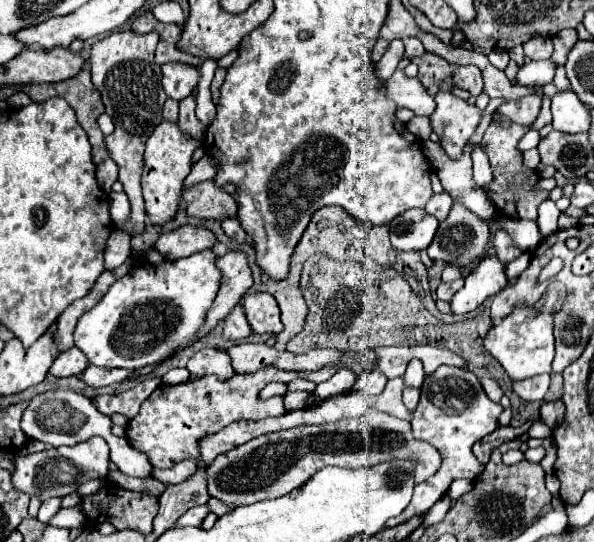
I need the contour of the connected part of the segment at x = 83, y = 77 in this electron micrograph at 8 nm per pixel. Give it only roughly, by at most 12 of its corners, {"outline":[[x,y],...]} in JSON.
{"outline":[[88,72],[24,88],[34,102],[64,98],[90,138],[92,160],[110,158],[96,118],[104,104]]}

